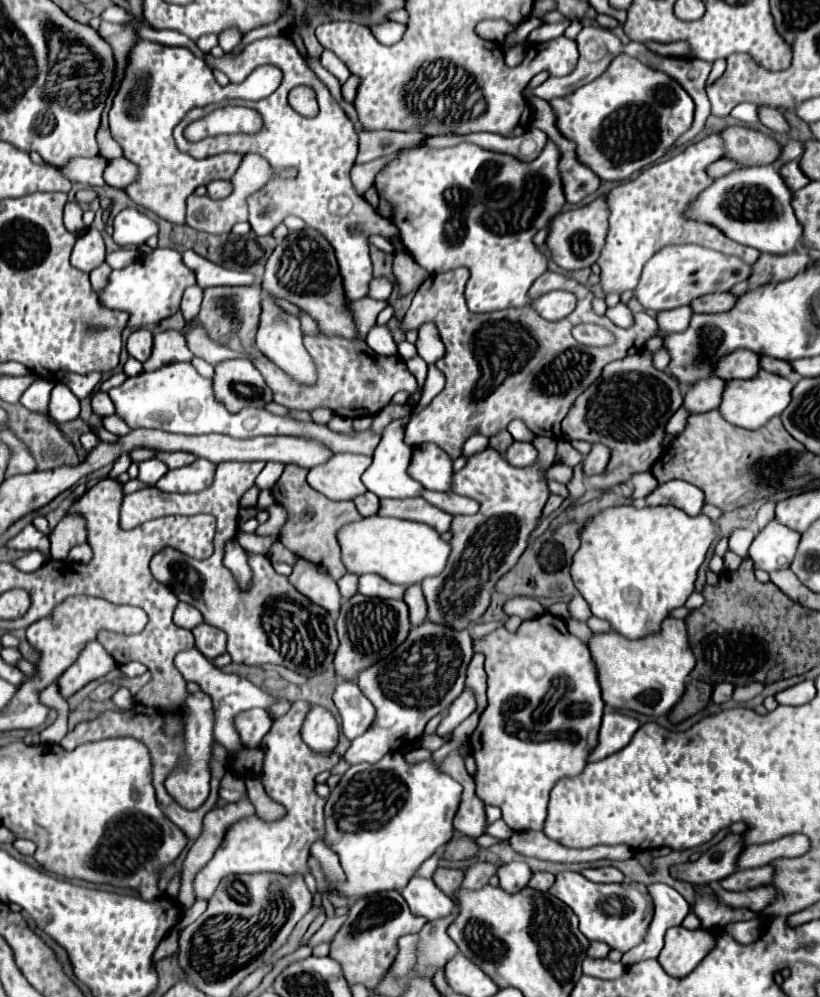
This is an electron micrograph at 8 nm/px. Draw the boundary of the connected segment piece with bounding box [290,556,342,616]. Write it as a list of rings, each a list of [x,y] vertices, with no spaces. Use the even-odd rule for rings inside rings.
[[[296,556],[294,562],[294,570],[290,574],[290,582],[304,594],[308,596],[314,604],[322,606],[324,610],[328,610],[332,616],[338,614],[340,604],[342,604],[342,596],[338,592],[336,582],[322,572],[316,564]]]

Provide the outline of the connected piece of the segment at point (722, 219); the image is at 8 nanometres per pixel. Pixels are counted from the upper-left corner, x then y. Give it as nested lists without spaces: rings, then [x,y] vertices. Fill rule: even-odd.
[[[790,140],[776,162],[766,166],[742,168],[732,174],[726,174],[712,182],[690,206],[688,216],[700,222],[708,222],[718,226],[728,238],[738,244],[752,246],[760,252],[768,254],[790,254],[800,252],[804,248],[804,228],[800,226],[794,210],[792,210],[792,192],[786,188],[780,178],[780,166],[801,157],[803,145]]]

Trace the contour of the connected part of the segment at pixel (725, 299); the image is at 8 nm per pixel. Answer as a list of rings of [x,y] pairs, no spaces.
[[[730,292],[724,294],[706,294],[702,298],[696,298],[692,302],[692,310],[700,314],[718,314],[718,312],[728,312],[736,304],[736,296]]]

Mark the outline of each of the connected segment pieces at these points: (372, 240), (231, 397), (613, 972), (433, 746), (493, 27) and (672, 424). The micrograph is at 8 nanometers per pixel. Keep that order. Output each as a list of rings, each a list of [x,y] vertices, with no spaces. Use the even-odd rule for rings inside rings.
[[[374,235],[370,236],[368,241],[370,244],[375,245],[385,253],[393,254],[395,252],[393,242],[390,239],[384,238],[379,235]]]
[[[224,360],[214,374],[216,398],[226,404],[230,412],[240,412],[244,406],[264,408],[272,402],[262,374],[250,360]]]
[[[588,956],[588,958],[584,958],[582,970],[588,976],[596,976],[602,980],[614,980],[614,978],[620,978],[620,974],[624,972],[624,966],[620,962],[608,960],[608,958],[590,958]]]
[[[426,734],[420,738],[420,742],[416,742],[416,746],[428,748],[430,752],[438,750],[442,744],[446,744],[446,740],[444,740],[444,738],[440,738],[440,736],[426,736]]]
[[[482,20],[482,22],[476,24],[476,34],[480,34],[480,38],[492,40],[492,42],[498,40],[498,44],[502,44],[504,36],[510,30],[514,30],[514,28],[508,22],[502,22],[502,20]]]
[[[680,408],[680,410],[668,420],[668,424],[666,424],[666,432],[672,434],[672,436],[680,434],[680,432],[684,430],[684,426],[686,426],[686,418],[688,418],[686,408]]]

